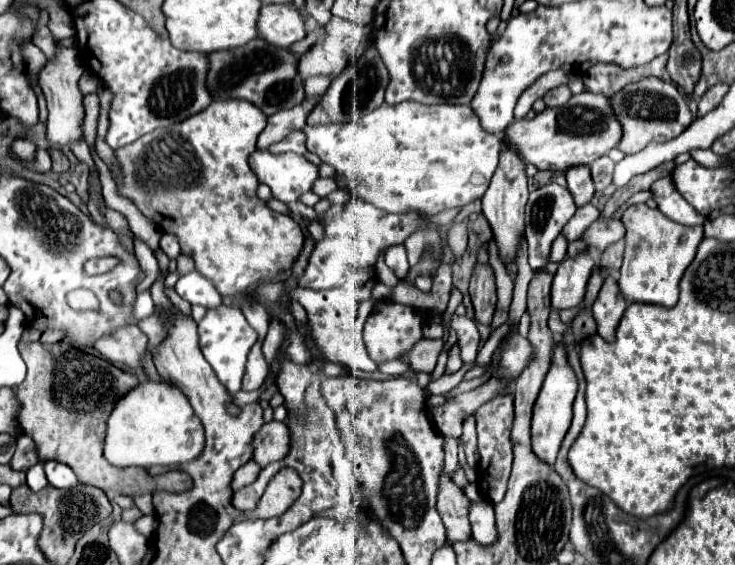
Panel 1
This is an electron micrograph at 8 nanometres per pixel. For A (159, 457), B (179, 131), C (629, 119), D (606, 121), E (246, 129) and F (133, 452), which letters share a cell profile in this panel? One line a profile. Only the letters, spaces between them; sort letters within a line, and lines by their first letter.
A F
B E
C
D

